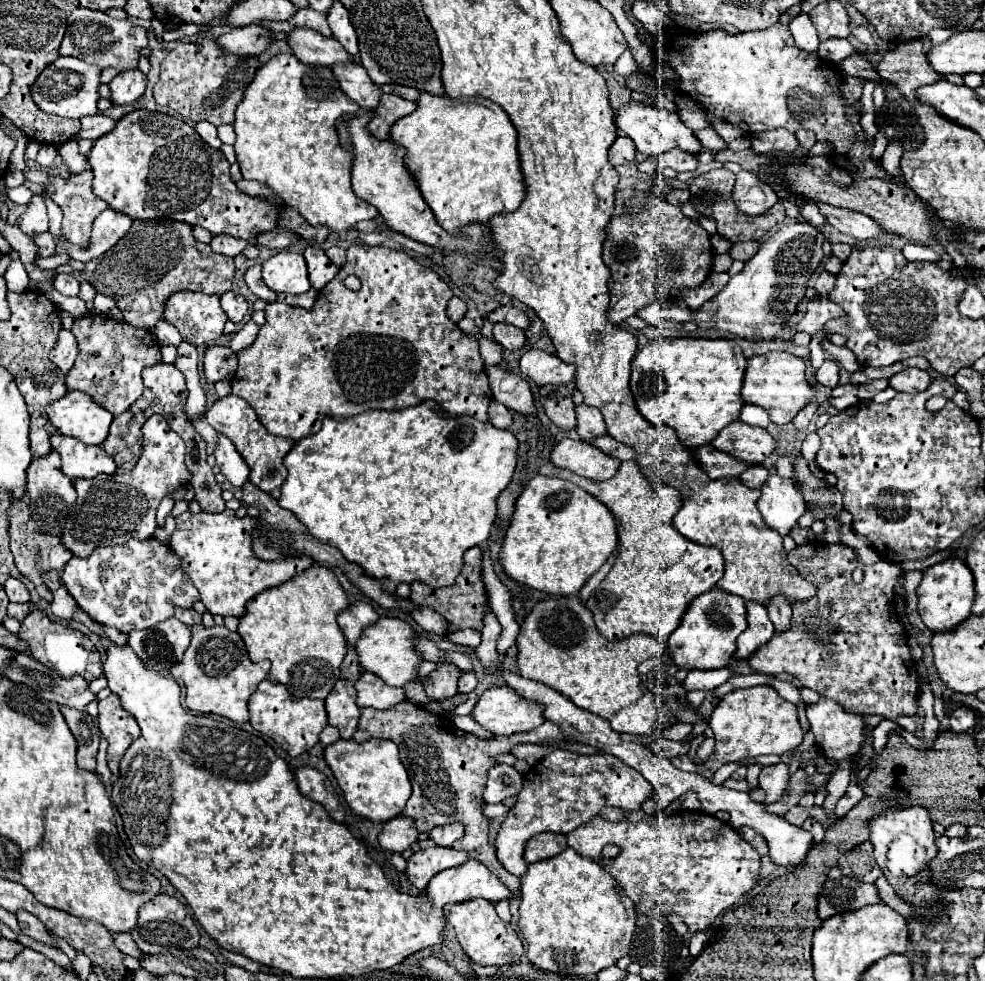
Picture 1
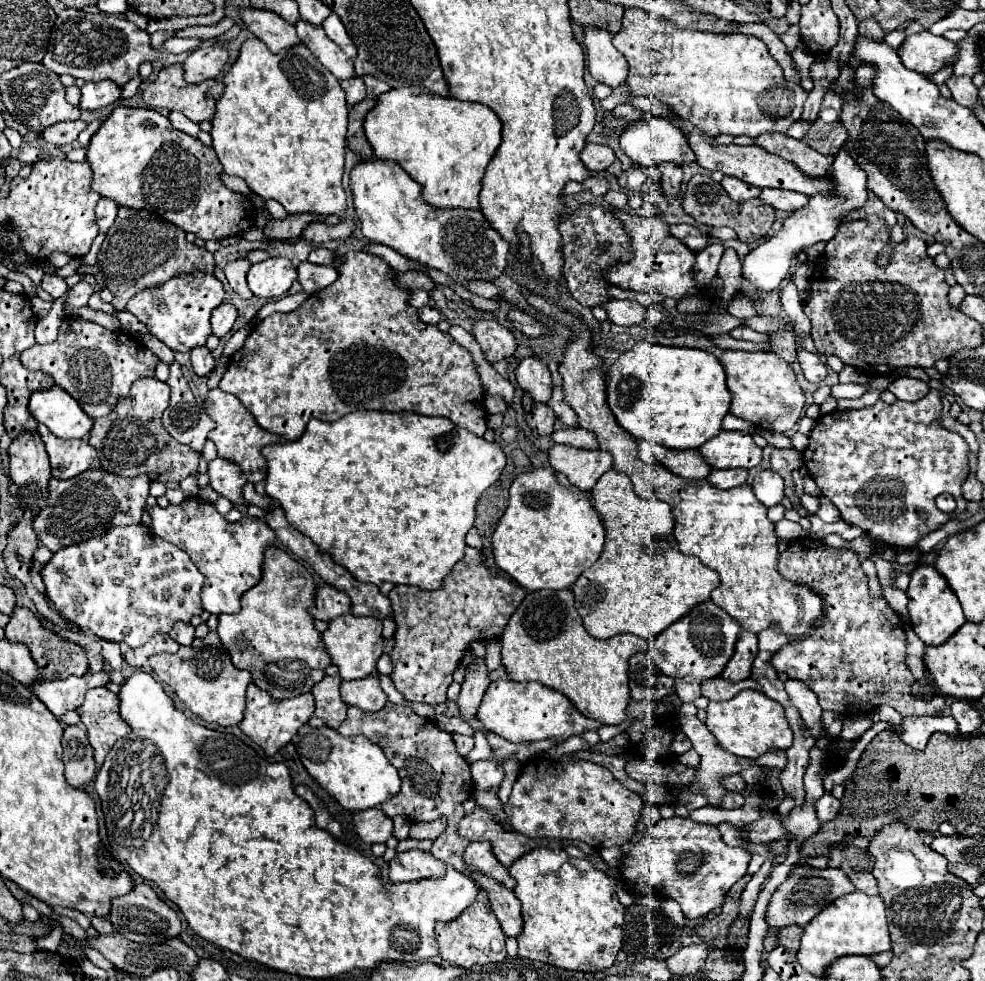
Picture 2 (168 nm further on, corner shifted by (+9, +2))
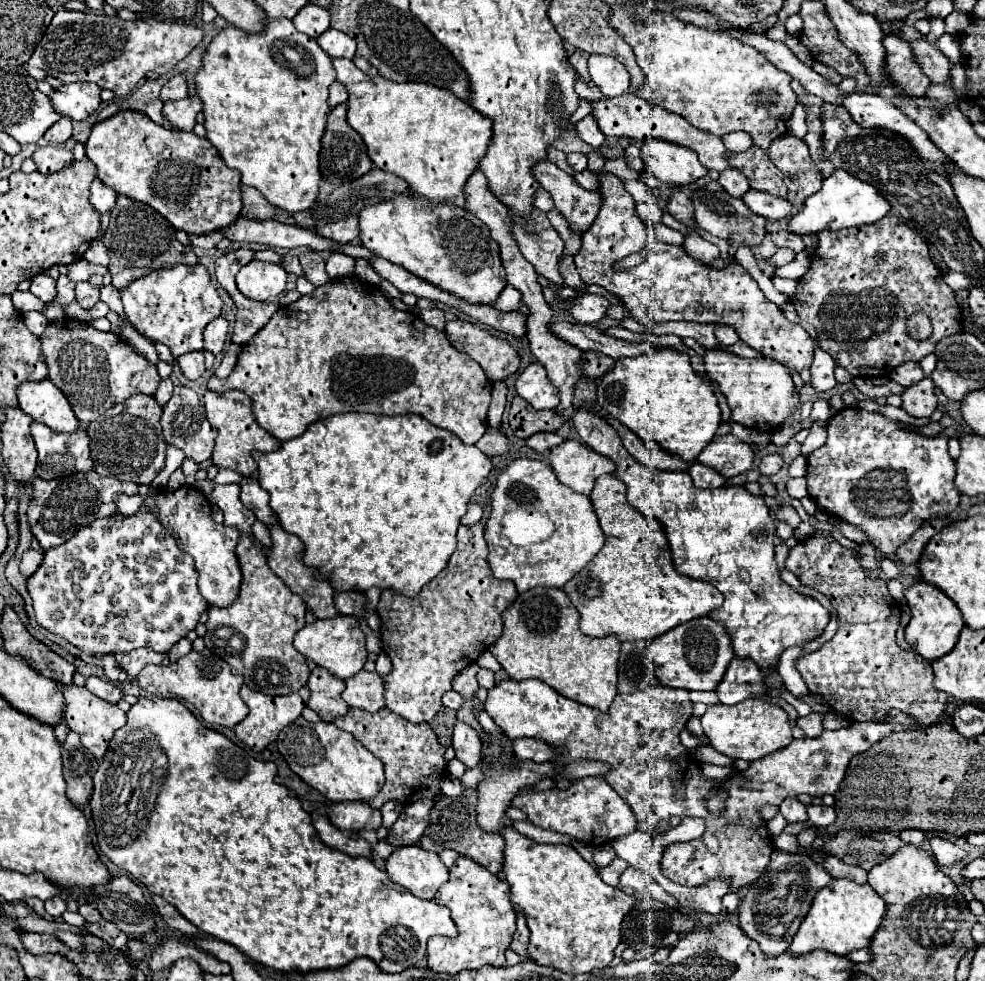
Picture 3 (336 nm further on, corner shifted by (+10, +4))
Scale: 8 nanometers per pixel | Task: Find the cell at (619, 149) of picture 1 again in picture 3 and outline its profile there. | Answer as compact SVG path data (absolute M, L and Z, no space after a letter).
M568 154L566 156L566 162L572 166L572 170L574 172L582 172L582 170L586 170L586 162L588 162L588 158L584 156L584 154Z

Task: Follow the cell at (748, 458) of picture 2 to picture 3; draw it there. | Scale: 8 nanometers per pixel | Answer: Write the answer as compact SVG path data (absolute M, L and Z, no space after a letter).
M734 434L716 436L698 456L698 462L714 468L724 478L734 478L752 468L754 452L750 444L738 442Z

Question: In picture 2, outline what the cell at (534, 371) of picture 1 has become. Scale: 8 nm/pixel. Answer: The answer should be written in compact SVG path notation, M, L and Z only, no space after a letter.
M523 358L515 370L519 386L537 402L547 402L553 392L553 378L549 366L539 358Z

